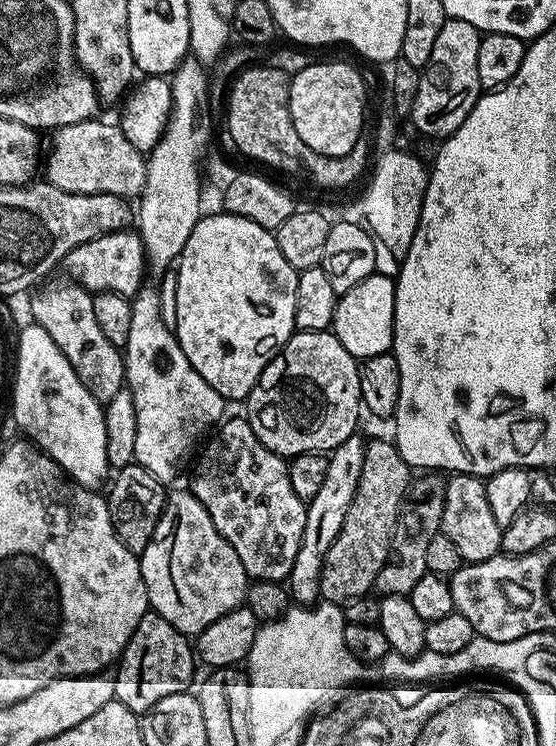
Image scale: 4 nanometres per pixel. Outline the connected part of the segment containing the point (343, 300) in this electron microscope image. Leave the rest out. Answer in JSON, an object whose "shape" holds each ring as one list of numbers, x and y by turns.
{"shape":[[375,271,362,278,358,286,339,293,332,319,331,332,346,346,351,356,363,362,383,352,392,351,392,331,394,330,394,298,396,282,393,277]]}

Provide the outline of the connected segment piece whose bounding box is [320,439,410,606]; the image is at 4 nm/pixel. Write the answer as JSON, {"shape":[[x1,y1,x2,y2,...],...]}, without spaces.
{"shape":[[369,439,364,446,362,474,356,493,350,502,350,510,346,510,346,522,342,522,338,538,334,538,334,546,326,550,320,579,320,594,325,601,340,606,343,600,356,600,373,591,378,570,382,570,392,551,392,531,400,505,408,494,409,483,408,463,402,454,398,454,395,443,391,439]]}

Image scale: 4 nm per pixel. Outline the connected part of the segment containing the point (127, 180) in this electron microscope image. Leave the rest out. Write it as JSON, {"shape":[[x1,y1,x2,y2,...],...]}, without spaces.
{"shape":[[101,118,74,122,55,129,52,149,47,149,48,165,43,165,47,183,70,194,114,194,125,198,139,197,146,186,148,161,145,153,134,148,119,123,107,124]]}

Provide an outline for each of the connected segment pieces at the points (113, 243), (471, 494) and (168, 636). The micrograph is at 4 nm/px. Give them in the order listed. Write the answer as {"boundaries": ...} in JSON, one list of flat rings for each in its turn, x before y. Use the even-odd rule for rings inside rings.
{"boundaries":[[[125,230,102,234,90,242,82,242,82,246,74,246,70,254,66,254,62,265,68,271,67,279,80,285,87,292,113,292,129,298,145,287,144,272,149,271,148,259,144,257,144,243,139,231]],[[463,474,447,477,440,530,443,536,450,538,450,542,454,542,454,546,458,546,461,561,470,564,486,562,500,552,502,526,490,510,490,501,486,498,484,480,481,477]],[[150,610,144,615,142,622,138,622,134,634,130,634,130,642,126,642,118,657,114,668,116,699,137,714,149,712,154,702,162,702,162,698,170,698,170,694,189,691,193,687,192,675,196,668,198,669,198,664,189,637,170,626,166,618]]]}

